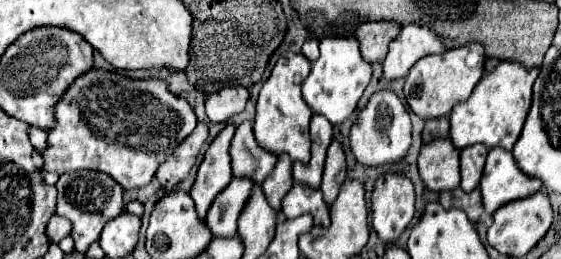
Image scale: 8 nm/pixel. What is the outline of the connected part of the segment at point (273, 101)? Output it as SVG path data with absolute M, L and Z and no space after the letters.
M293 52L283 54L259 92L257 116L253 122L255 140L263 150L275 156L289 154L293 162L301 162L301 164L309 162L309 148L311 148L309 122L313 114L309 114L309 108L301 98L301 84L309 76L309 70L311 70L311 62L303 54L293 54Z

